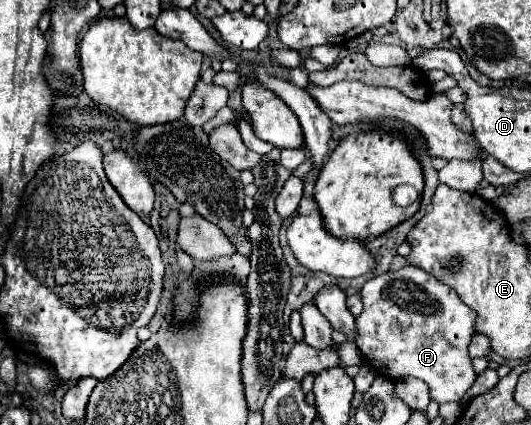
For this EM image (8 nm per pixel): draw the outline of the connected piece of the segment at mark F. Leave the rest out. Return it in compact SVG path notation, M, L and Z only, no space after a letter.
M405 266L397 272L385 272L367 280L361 288L361 296L365 308L363 314L355 318L355 344L359 346L363 358L371 364L371 368L391 380L397 380L401 376L415 376L425 380L431 388L431 398L439 404L459 402L477 378L471 356L467 352L471 336L475 334L475 310L467 308L453 288L447 288L443 282L435 280L431 274L415 266Z

